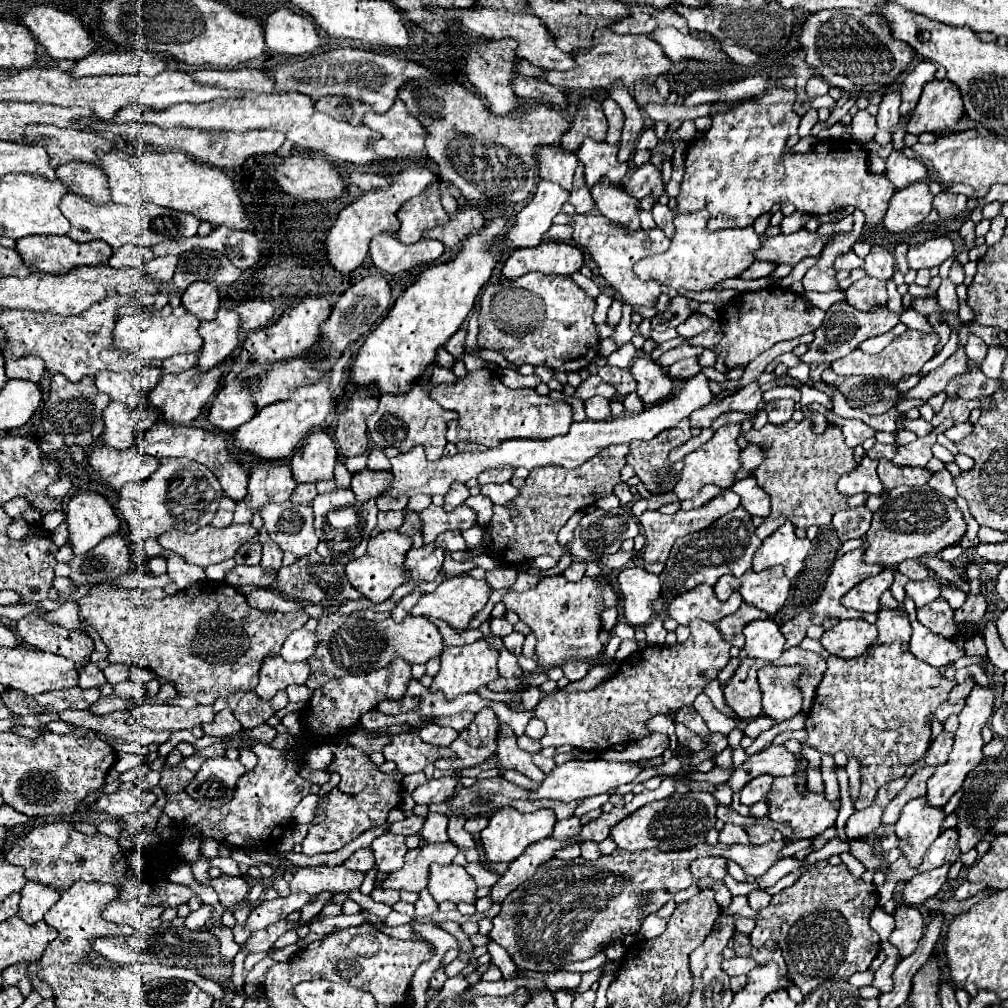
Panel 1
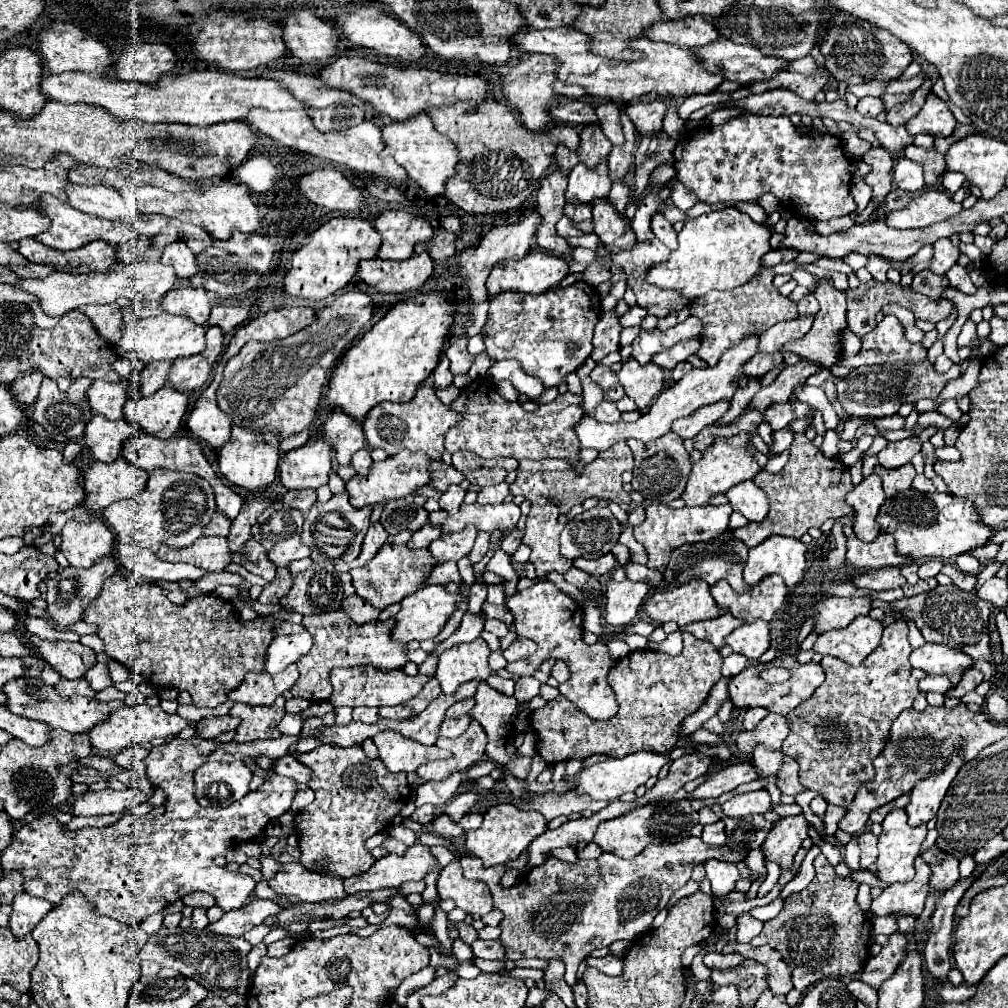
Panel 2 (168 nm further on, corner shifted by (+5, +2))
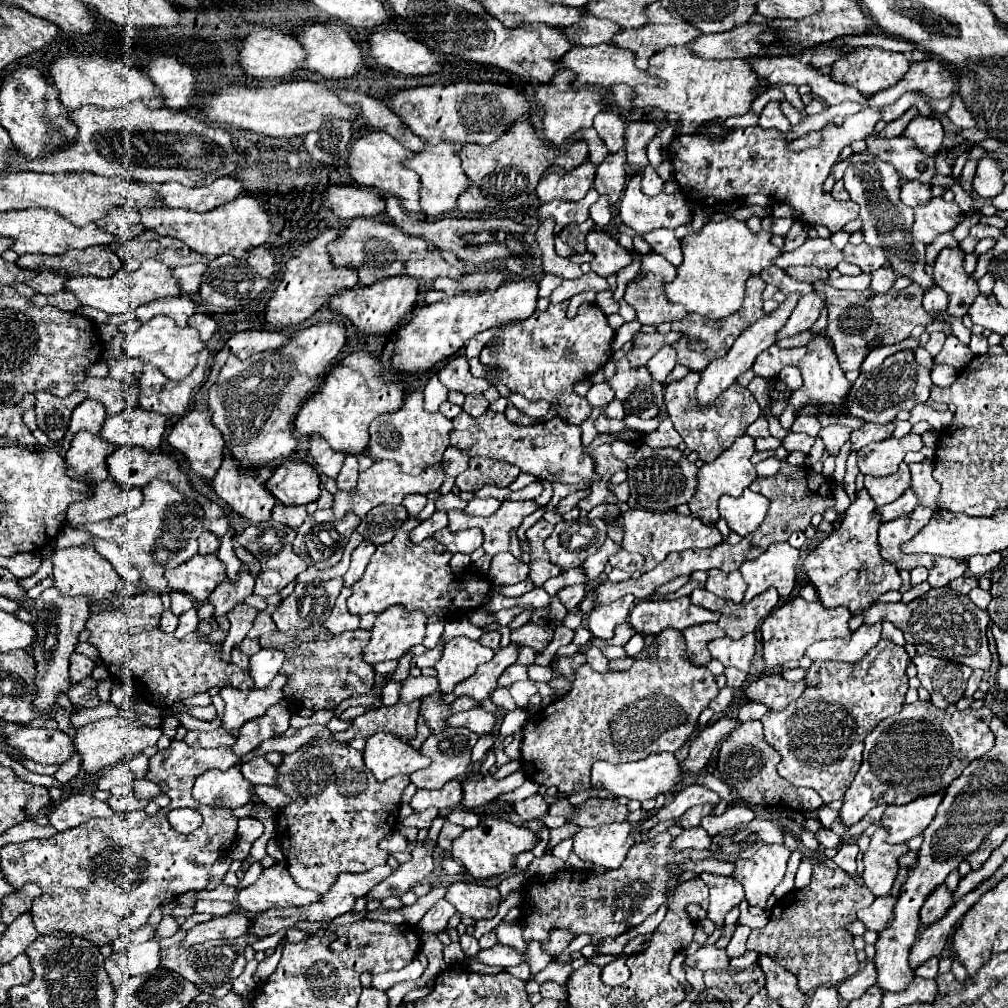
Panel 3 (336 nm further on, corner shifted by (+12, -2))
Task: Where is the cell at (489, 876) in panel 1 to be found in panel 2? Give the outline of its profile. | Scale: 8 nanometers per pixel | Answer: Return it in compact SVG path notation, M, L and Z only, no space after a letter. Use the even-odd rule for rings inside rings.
M690 836L678 844L668 844L668 846L650 844L646 846L646 850L642 850L642 854L638 854L632 860L622 860L608 852L604 852L596 860L576 860L574 864L558 858L550 858L542 866L532 868L528 878L512 888L500 886L500 878L506 870L504 866L486 868L482 860L474 856L462 856L460 864L464 868L466 878L486 882L486 886L494 896L494 906L504 914L504 920L500 922L502 934L498 940L502 942L508 960L536 956L536 958L558 958L562 962L582 962L598 948L610 946L616 940L636 940L638 936L648 932L654 916L662 908L666 908L670 896L690 880L694 866L710 858L718 858L724 862L744 862L746 854L734 852L728 846L710 846L702 842L702 838Z

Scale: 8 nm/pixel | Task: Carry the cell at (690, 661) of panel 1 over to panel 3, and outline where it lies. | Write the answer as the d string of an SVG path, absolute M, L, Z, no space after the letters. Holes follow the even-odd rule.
M663 630L655 636L657 658L635 660L625 672L597 672L589 664L575 670L577 678L573 690L567 696L557 698L547 708L533 714L523 728L521 762L527 778L541 786L555 786L561 794L573 794L591 788L591 766L597 760L611 764L637 762L647 754L677 752L693 734L699 714L719 694L719 688L705 666L691 666L685 656L685 638L679 630Z

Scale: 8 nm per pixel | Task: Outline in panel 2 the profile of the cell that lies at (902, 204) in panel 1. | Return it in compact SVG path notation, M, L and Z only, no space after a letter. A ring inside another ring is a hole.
M928 190L910 200L908 206L886 214L886 224L892 228L924 228L930 222L942 222L962 210L962 204L952 202L950 196L938 190Z

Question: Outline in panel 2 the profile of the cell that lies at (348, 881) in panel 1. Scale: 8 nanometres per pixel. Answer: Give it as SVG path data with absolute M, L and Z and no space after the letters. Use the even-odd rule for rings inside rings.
M284 864L280 872L268 880L270 888L280 896L294 896L302 902L322 902L330 898L342 898L344 878L318 874L302 864Z

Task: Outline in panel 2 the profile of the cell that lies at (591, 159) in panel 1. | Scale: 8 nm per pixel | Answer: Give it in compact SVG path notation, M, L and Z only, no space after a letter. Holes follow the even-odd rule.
M600 158L600 162L594 168L588 168L586 164L578 162L568 180L566 198L574 198L580 202L592 202L594 198L604 198L612 188L610 172L608 172L608 158Z

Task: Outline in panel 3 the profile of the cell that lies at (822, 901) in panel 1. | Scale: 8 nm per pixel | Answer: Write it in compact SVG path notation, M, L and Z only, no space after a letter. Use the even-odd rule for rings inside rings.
M815 866L811 884L783 896L771 910L769 924L751 932L747 948L777 960L785 970L795 974L805 994L811 994L819 986L841 984L859 970L853 936L845 930L845 924L857 920L857 910L871 906L873 900L875 896L841 868Z

